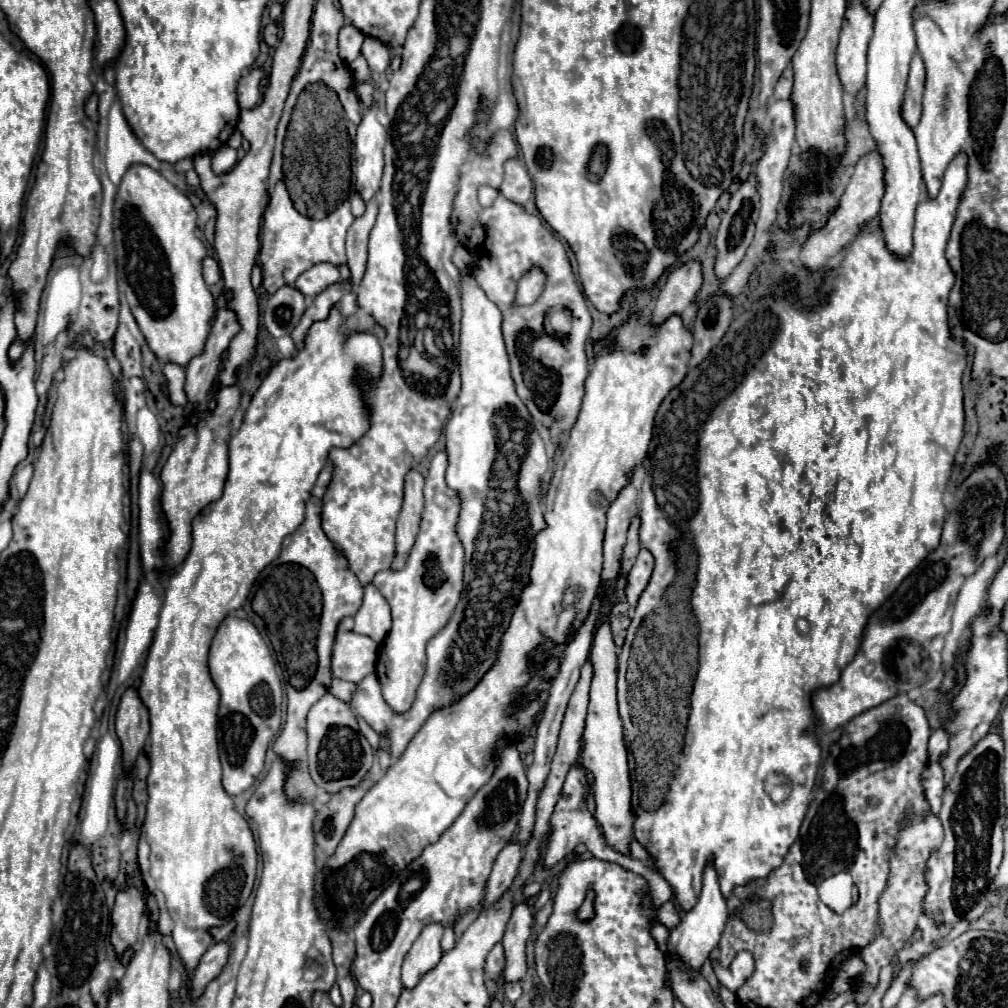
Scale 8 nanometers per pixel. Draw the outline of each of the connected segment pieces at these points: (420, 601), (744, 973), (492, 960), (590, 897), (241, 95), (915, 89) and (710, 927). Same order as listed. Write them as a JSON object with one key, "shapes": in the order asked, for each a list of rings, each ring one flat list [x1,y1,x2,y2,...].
{"shapes":[[[436,453,428,469,420,531,412,551,408,553,408,563,400,571,380,571,372,581,380,589,392,611,392,629,378,647,376,677,382,685,382,695,386,703,398,713,410,709,416,687,424,675,426,643,448,623,462,591,464,549,456,533,460,499,444,481,446,467,446,453]],[[752,959,752,961,742,961,742,969,738,969,736,973,724,971,724,967,722,967,718,961,712,961,712,969,714,969,718,981,720,981,724,987,728,987,730,991,736,991,736,989,752,975,752,971,754,971,754,959]],[[496,943,496,945,492,947,492,951,488,953,488,957,486,957,484,973,486,973,488,979,496,981,498,975,500,975,500,971,502,971,502,967,504,967,504,949,502,949,500,943]],[[588,891,588,895,584,897,584,903,576,911,576,917,580,921,588,921,588,919,592,919,592,915,594,915,594,891]],[[252,69,248,77,242,77,238,83,238,103,242,109,252,109,260,99,260,79,264,77,262,69]],[[920,55,912,57,910,75,908,75,908,89,902,105,902,117,910,127,916,127,922,115,922,95,924,95,924,61]],[[712,859,708,861,708,865,704,867,704,877,702,877,702,891,698,897,698,903,682,915,682,921,678,923,678,927,672,929,670,939,668,939,668,947,670,951,678,953,684,959,684,967,694,967,700,969,702,963,708,959,710,951,718,945,720,935,724,931,724,925,728,921,728,905,726,905,726,897,720,891,718,885,718,873,712,865]]]}

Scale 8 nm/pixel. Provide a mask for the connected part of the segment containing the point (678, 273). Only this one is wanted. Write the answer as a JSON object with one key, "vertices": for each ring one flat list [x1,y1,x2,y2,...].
{"vertices":[[688,261,672,269,666,277,664,287,656,299,652,321,660,325,672,313,682,313,696,297,702,285,702,265,700,261]]}

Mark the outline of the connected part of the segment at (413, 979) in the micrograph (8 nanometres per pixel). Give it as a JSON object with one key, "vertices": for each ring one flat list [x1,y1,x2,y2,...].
{"vertices":[[428,923,416,943,410,947,402,965,402,983,406,989,416,987,424,973,428,973,442,957,440,939,444,933,442,923]]}

